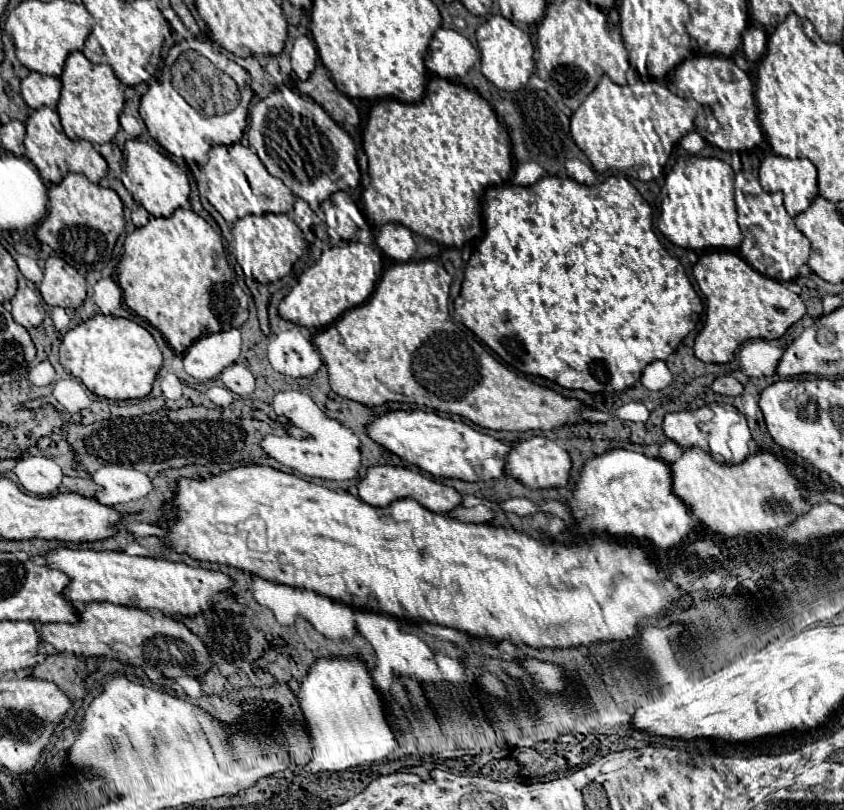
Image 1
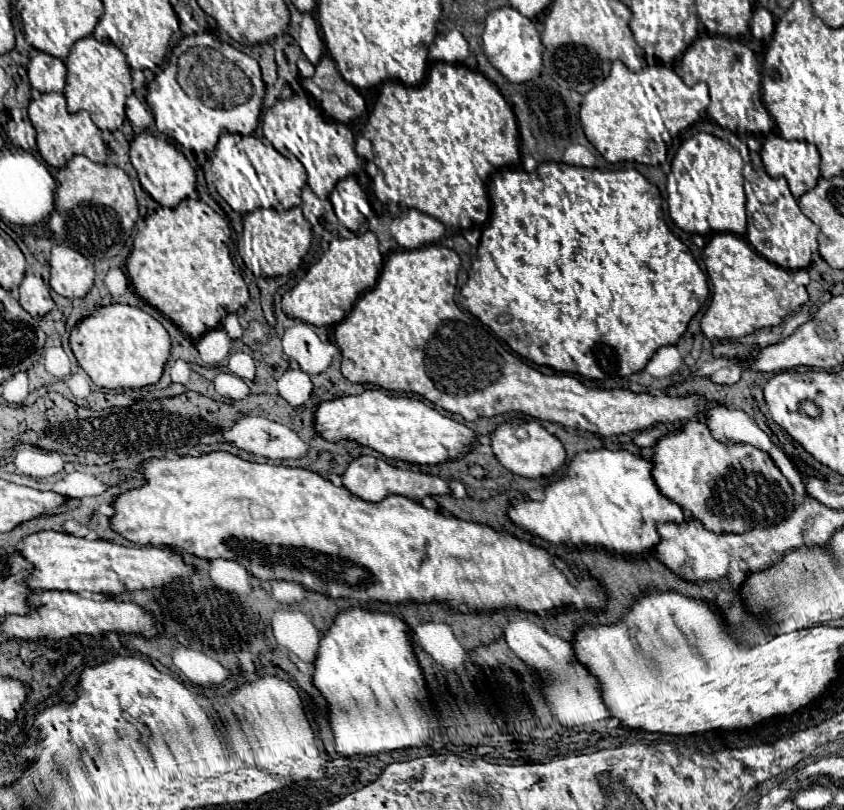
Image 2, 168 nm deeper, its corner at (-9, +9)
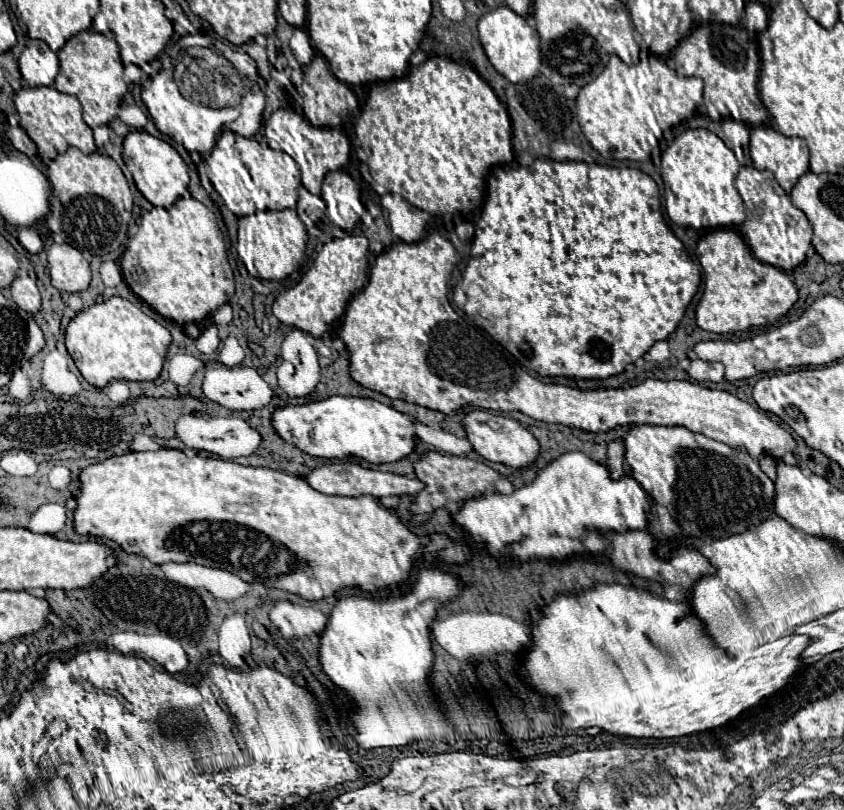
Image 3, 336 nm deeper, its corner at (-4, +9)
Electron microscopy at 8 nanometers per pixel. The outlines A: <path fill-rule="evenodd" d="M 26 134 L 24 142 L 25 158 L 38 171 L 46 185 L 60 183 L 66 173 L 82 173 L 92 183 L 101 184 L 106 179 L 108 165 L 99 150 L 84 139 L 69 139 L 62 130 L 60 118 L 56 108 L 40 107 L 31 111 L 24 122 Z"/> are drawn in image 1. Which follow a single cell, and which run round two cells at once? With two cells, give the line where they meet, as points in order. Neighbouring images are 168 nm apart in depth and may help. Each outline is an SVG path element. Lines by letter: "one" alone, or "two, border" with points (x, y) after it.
A: one

